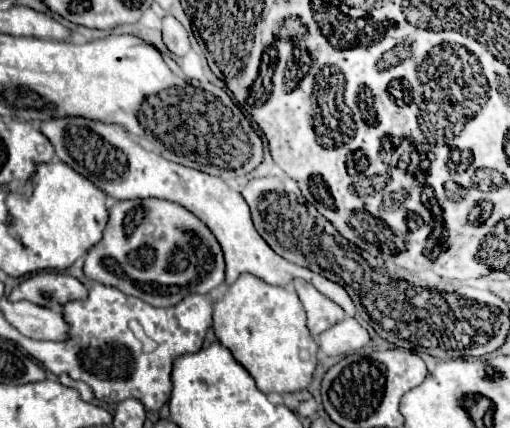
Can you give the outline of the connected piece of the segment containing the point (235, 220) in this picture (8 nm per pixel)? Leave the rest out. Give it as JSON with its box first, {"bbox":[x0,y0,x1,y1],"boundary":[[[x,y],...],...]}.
{"bbox":[41,118,355,316],"boundary":[[[67,118],[67,120],[47,120],[41,124],[41,132],[49,138],[49,142],[55,148],[55,154],[61,162],[69,164],[75,172],[83,174],[87,180],[91,180],[95,186],[99,186],[107,196],[115,200],[131,200],[131,198],[165,198],[171,202],[181,204],[189,212],[193,212],[217,238],[217,242],[223,248],[225,254],[225,284],[235,282],[241,274],[253,274],[259,280],[273,284],[273,286],[287,286],[295,278],[303,278],[311,282],[319,292],[323,292],[327,298],[337,302],[347,316],[355,316],[355,304],[349,298],[347,290],[339,286],[337,282],[331,282],[323,278],[321,274],[315,274],[307,268],[301,268],[293,262],[287,262],[285,258],[279,258],[267,246],[267,242],[257,234],[249,206],[243,200],[243,196],[235,190],[231,190],[221,178],[209,176],[201,170],[193,170],[187,166],[181,166],[177,162],[165,160],[163,156],[155,152],[147,152],[139,144],[135,144],[127,130],[117,124],[103,124],[103,122],[91,122],[85,118]]]}

